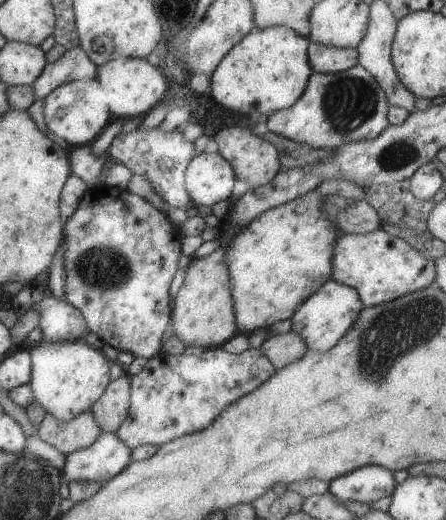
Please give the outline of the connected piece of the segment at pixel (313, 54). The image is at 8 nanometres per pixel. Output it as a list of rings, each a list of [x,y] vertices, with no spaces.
[[[311,41],[308,56],[314,72],[339,73],[355,67],[359,61],[357,48],[338,48]]]

